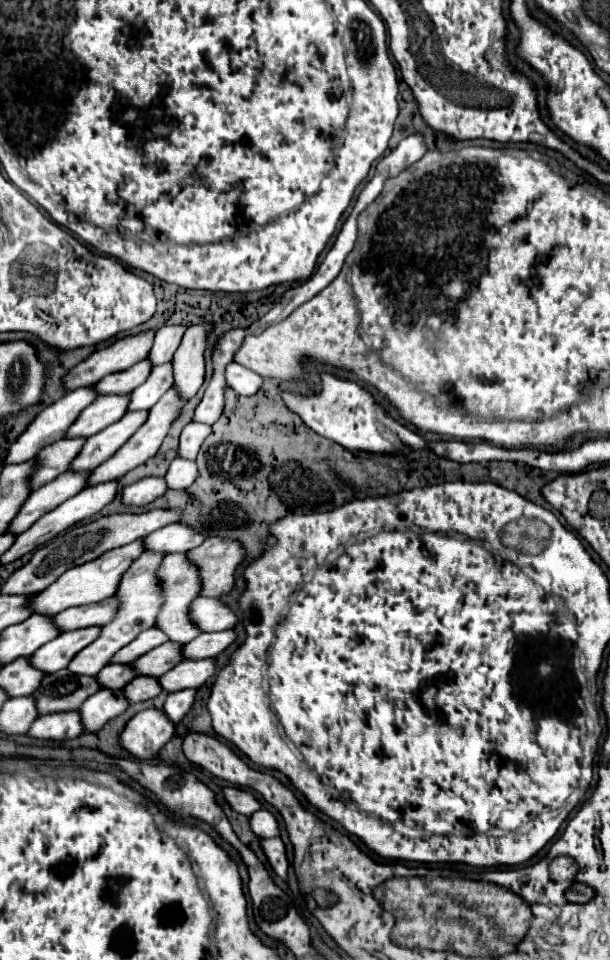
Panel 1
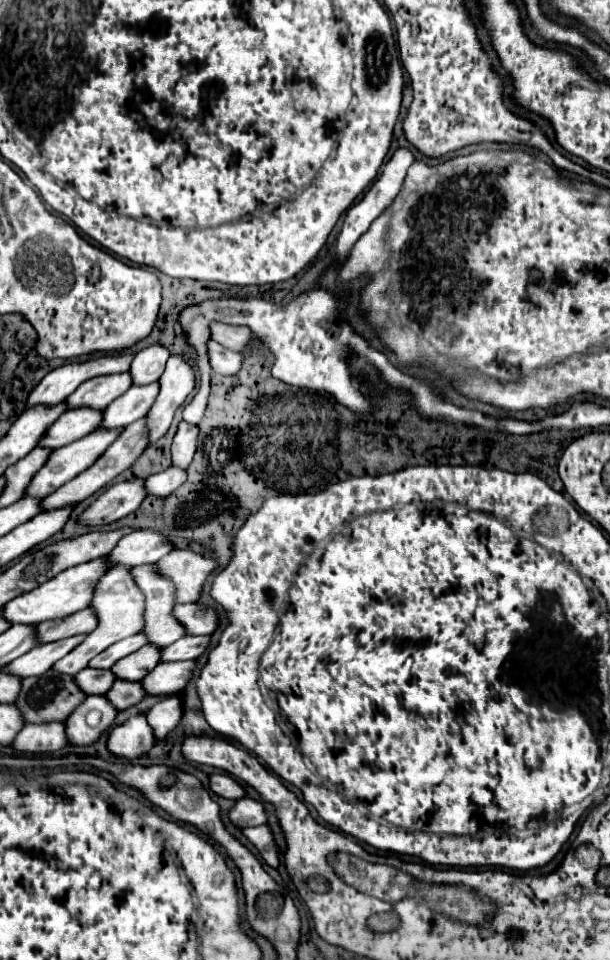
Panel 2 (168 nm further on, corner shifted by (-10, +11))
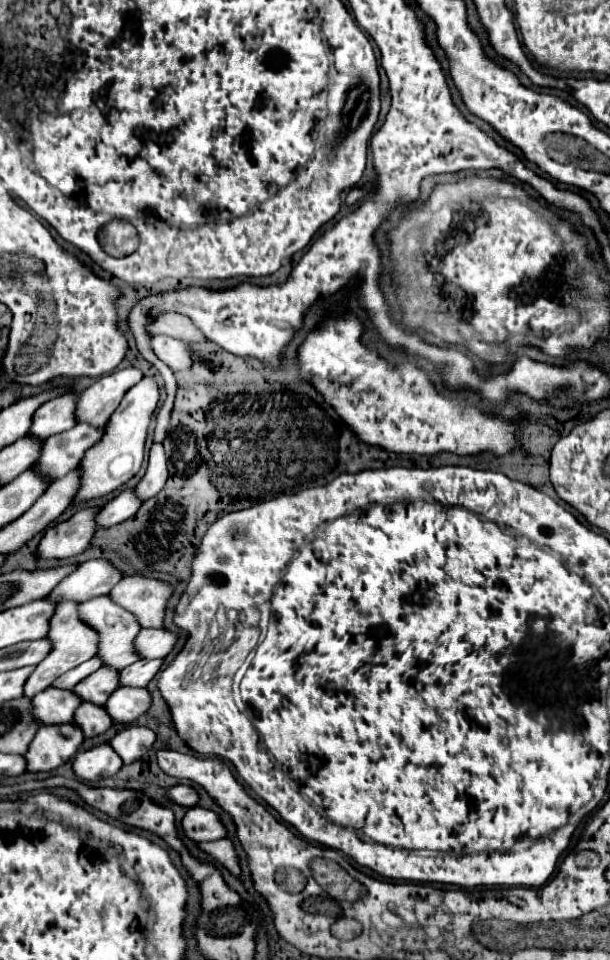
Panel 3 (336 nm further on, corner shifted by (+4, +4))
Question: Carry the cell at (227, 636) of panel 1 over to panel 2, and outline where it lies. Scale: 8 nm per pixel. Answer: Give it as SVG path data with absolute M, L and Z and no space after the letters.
M182 637L160 651L160 661L170 663L170 661L196 659L206 649L206 645L208 637Z

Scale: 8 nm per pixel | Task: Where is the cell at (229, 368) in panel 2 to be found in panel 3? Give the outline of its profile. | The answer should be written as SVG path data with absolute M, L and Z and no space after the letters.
M158 334L158 336L152 336L152 350L174 372L186 370L192 364L192 350L182 340L176 340L176 338L160 336Z

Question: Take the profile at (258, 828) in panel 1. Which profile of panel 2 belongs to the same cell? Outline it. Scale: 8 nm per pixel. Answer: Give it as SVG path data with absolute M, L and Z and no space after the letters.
M238 799L230 811L228 811L228 819L232 821L232 825L236 825L238 829L244 829L244 827L258 827L258 825L264 825L266 823L266 813L264 813L264 807L260 801L254 801L254 799Z

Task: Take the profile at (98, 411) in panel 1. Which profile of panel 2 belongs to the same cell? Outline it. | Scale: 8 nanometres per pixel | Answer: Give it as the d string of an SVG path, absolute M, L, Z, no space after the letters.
M92 409L66 411L46 429L42 439L38 441L38 447L54 451L64 445L70 445L72 441L78 441L84 435L92 433L96 429L96 421L100 421L100 413Z

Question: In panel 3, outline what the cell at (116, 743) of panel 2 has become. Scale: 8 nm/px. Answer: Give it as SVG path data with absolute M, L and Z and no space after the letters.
M108 742L76 754L74 760L76 776L80 776L86 782L114 776L120 768L122 768L122 760L118 760L118 754L114 752L114 748L110 748Z

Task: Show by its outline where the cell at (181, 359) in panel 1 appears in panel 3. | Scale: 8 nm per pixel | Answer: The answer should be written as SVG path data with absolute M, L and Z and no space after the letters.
M142 378L134 388L130 388L122 400L122 404L116 408L116 412L110 416L106 424L106 434L102 440L86 450L80 466L82 466L82 486L74 500L74 504L80 504L90 498L104 496L122 484L126 484L142 466L144 460L144 446L148 438L150 420L156 412L160 400L160 388L154 378Z

